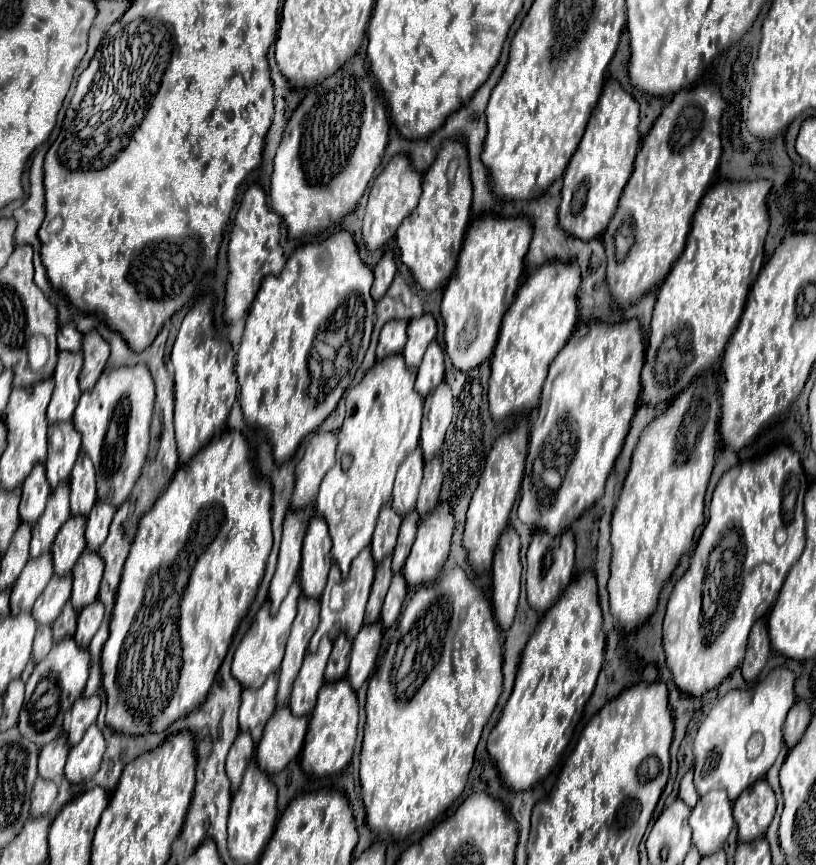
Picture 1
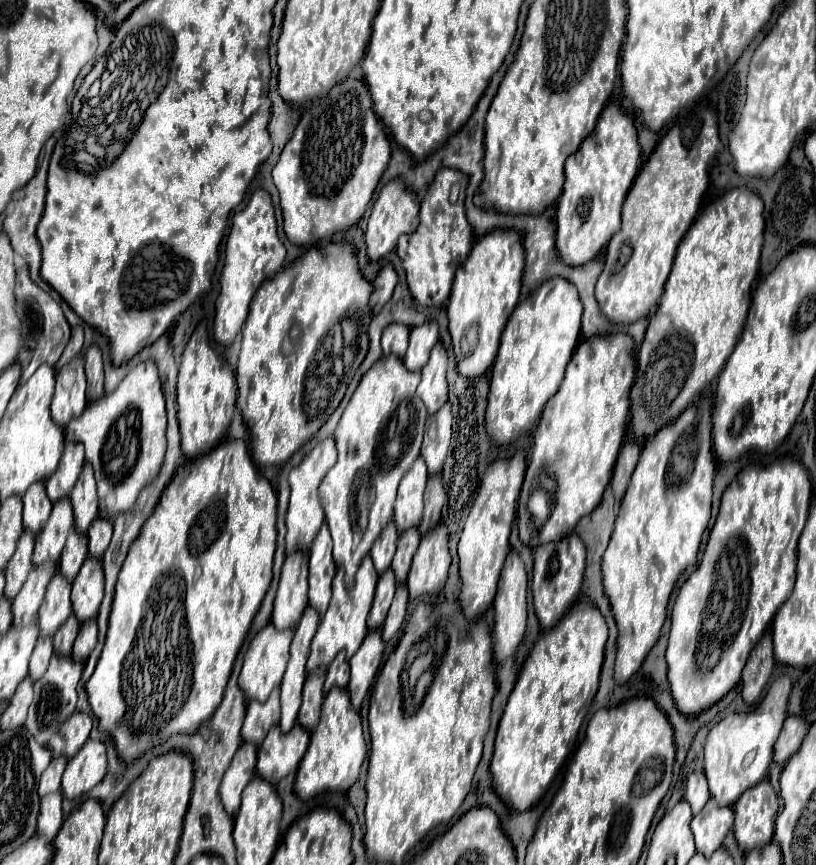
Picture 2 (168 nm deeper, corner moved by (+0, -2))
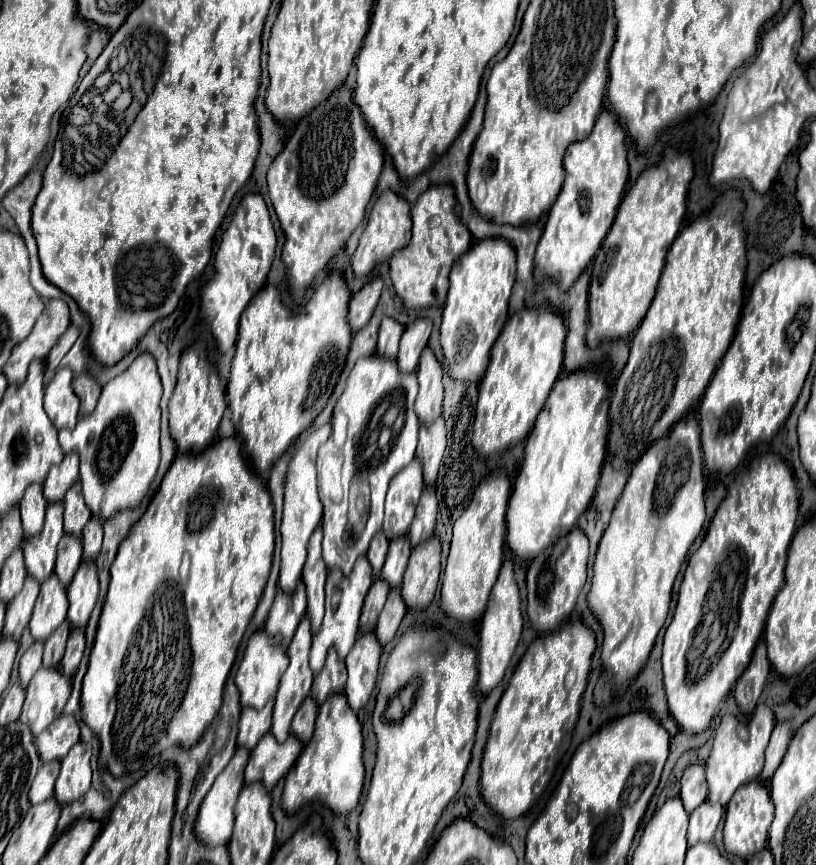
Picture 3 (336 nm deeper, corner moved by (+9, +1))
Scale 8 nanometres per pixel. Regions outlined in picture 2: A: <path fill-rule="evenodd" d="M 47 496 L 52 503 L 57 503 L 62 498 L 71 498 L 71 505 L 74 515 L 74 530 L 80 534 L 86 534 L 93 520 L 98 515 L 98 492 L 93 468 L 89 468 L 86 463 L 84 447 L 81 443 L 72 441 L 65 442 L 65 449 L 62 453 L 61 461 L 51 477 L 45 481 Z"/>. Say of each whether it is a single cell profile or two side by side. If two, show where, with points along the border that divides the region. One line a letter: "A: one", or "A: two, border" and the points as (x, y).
A: two, border (86, 463), (73, 484), (69, 496)

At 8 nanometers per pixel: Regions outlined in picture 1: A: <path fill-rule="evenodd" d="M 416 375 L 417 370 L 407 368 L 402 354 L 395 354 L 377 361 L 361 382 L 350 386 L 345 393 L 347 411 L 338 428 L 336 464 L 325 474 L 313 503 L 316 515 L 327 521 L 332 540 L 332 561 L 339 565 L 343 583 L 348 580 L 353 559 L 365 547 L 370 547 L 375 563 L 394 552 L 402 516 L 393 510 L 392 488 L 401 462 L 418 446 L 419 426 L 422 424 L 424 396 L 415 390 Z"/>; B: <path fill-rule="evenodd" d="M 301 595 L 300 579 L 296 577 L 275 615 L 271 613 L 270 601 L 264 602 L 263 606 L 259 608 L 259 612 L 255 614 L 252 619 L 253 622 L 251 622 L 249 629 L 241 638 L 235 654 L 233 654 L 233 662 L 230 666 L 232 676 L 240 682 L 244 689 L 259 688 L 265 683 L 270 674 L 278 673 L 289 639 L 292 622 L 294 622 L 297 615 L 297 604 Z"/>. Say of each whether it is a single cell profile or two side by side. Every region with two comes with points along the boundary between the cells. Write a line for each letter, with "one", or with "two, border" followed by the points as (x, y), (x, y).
A: two, border (390, 502), (387, 501), (379, 509), (375, 527), (371, 534), (370, 546)
B: one

